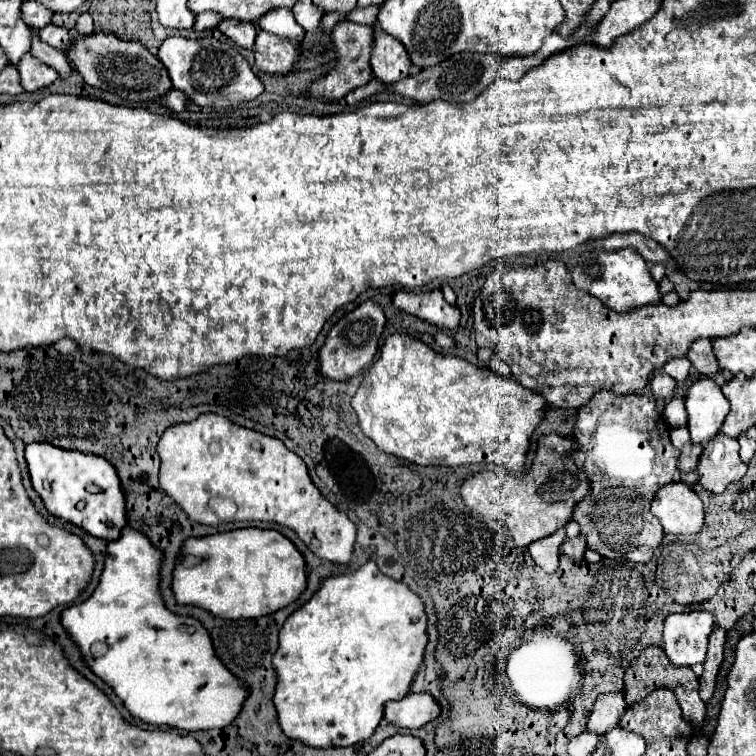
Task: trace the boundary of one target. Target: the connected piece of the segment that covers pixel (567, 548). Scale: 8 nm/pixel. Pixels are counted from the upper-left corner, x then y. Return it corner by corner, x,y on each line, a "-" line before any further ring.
575,536
575,538
567,538
563,542
563,548
561,552
573,560
581,560
583,558
583,552
585,552
585,538
583,536

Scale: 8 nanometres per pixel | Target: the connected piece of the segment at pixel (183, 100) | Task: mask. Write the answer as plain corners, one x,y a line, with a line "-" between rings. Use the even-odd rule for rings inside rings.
171,90
171,92
167,92
165,96
163,96
163,106
167,106
169,110
173,110
173,112
183,112
185,110
185,106
187,106
187,96
183,94
183,92
179,92
179,90

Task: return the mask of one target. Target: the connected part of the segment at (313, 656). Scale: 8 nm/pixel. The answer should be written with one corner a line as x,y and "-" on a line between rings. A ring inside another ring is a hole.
367,562
355,572
321,580
311,600
285,620
279,632
279,648
273,656
277,672
273,704
283,734
311,748
351,746
371,738
383,718
383,704
409,692
427,644
425,626
427,616
421,598
405,584
385,576
375,562

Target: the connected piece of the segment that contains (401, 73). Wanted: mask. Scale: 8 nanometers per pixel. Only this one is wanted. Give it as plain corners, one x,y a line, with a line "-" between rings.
375,26
373,30
373,52
371,52
371,68
381,82
397,82
409,74
411,60
407,56
405,46
383,32
383,28

